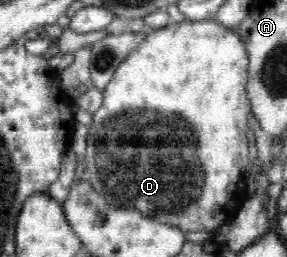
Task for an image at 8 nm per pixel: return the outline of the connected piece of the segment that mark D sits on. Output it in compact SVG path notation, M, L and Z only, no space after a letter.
M214 19L169 24L165 28L149 32L145 40L139 45L115 70L111 82L105 87L103 104L92 116L92 125L86 136L87 152L84 156L84 163L87 167L84 169L82 180L91 183L91 187L98 193L103 191L105 196L119 208L134 208L141 211L145 217L154 218L157 222L175 226L184 231L199 230L208 233L215 231L218 227L228 224L232 218L235 218L235 214L243 206L243 201L248 197L249 190L246 180L250 164L247 129L250 127L247 123L247 116L249 116L251 107L246 93L249 58L247 47L245 47L245 43L237 30L229 30Z

